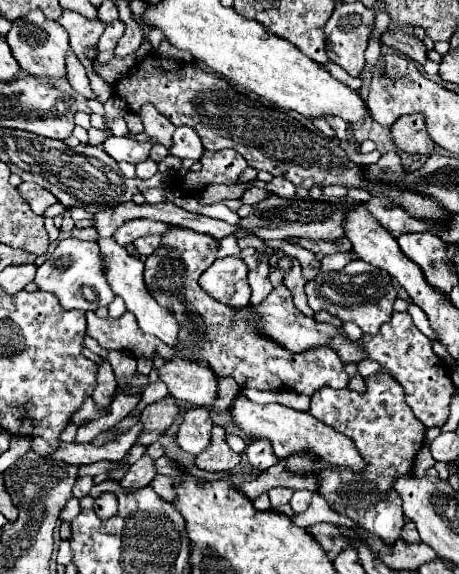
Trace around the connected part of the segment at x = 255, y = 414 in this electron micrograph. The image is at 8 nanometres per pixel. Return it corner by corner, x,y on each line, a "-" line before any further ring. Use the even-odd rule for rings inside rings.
238,391
238,395
232,401
232,419
242,429
244,435
266,435
270,439
278,459
286,459
286,457
296,455
296,453
312,453
316,457
314,467
318,467
318,469
322,469
322,467
346,467
354,473
366,471
366,463
360,457
356,445
346,435
334,431
332,427
318,421
310,413
296,411
296,409
290,409
290,407
284,407
278,403
258,405
258,403
248,401

